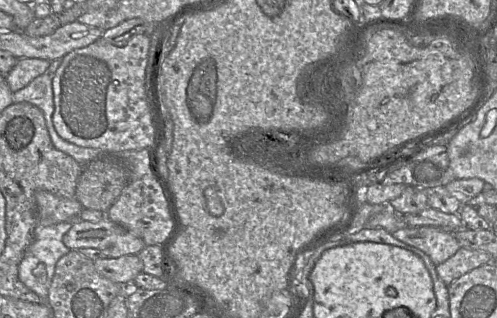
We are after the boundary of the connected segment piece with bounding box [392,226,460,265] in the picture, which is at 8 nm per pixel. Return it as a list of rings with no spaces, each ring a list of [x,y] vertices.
[[[406,226],[392,235],[401,242],[423,251],[435,265],[445,262],[460,248],[452,233],[432,226]]]

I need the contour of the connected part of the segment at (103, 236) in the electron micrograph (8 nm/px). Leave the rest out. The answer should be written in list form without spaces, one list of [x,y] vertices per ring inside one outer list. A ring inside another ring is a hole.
[[[108,218],[100,222],[77,220],[63,236],[64,245],[70,250],[94,248],[104,251],[109,258],[138,255],[145,242]]]

